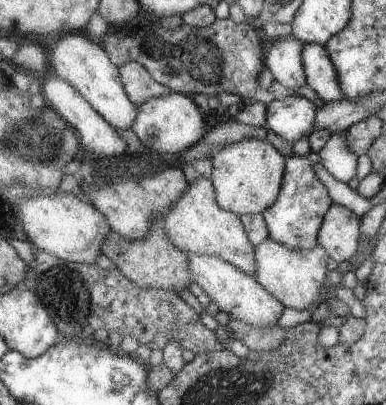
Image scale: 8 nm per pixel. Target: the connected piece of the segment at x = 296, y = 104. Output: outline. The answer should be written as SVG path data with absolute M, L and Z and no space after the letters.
M296 95L269 100L264 127L286 141L297 141L314 131L316 107L316 102Z

